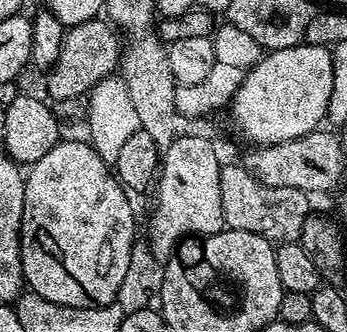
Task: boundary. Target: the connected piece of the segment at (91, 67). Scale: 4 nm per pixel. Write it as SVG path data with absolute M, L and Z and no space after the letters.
M105 20L81 22L64 34L57 61L47 72L47 96L51 100L68 101L85 96L102 79L113 74L119 66L120 37L117 30Z

